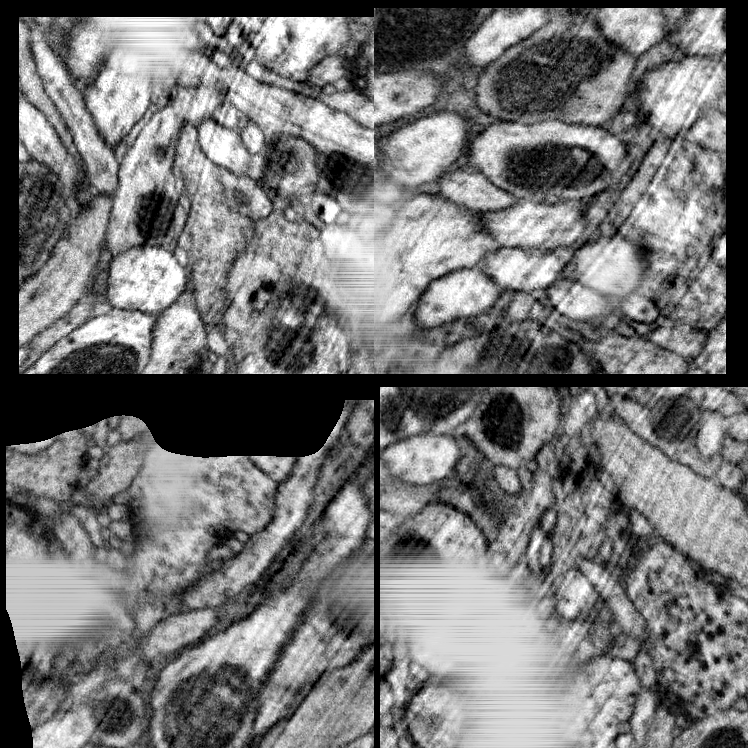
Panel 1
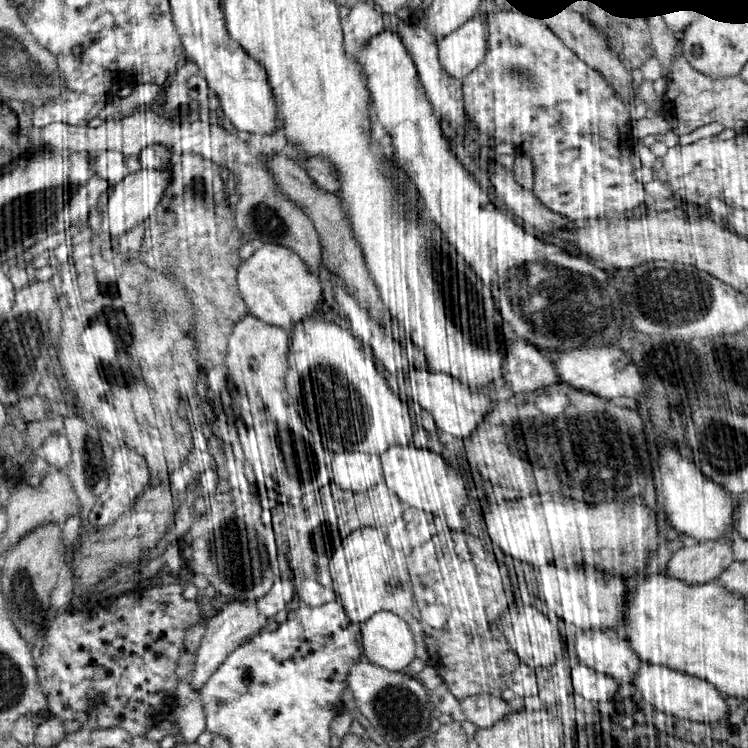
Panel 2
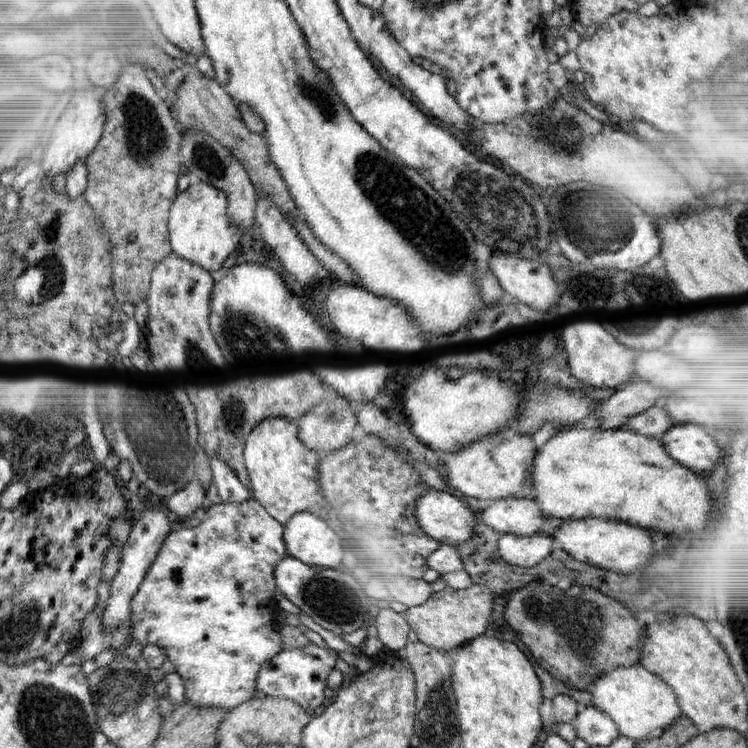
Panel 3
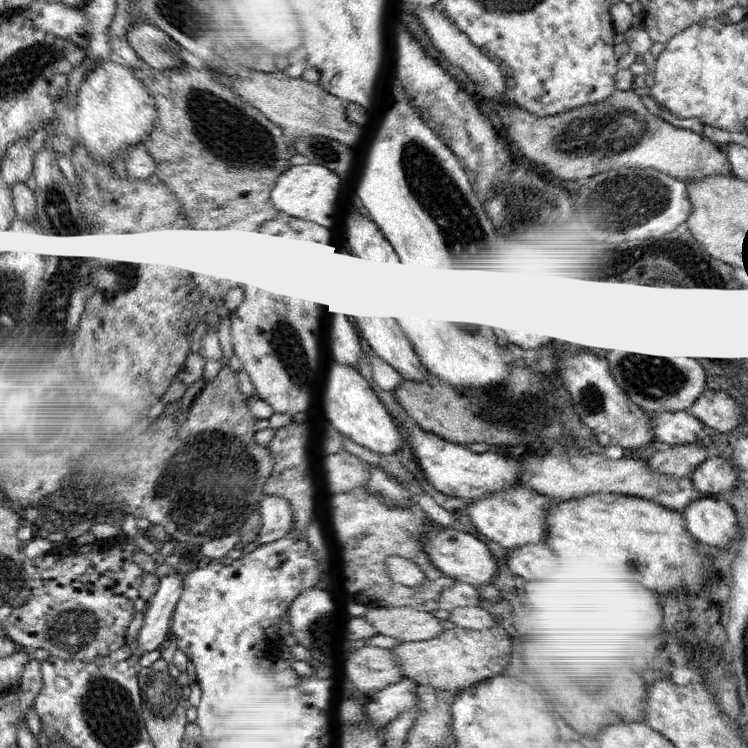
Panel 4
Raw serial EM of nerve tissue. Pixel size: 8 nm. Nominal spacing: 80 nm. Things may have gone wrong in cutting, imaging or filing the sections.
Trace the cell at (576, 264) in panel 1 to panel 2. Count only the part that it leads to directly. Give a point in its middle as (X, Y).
(535, 640)

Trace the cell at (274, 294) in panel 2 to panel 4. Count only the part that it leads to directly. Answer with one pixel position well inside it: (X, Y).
(307, 197)

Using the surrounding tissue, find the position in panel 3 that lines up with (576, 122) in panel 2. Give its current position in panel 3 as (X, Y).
(492, 15)

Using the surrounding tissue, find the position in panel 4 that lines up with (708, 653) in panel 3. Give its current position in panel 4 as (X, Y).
(726, 722)

